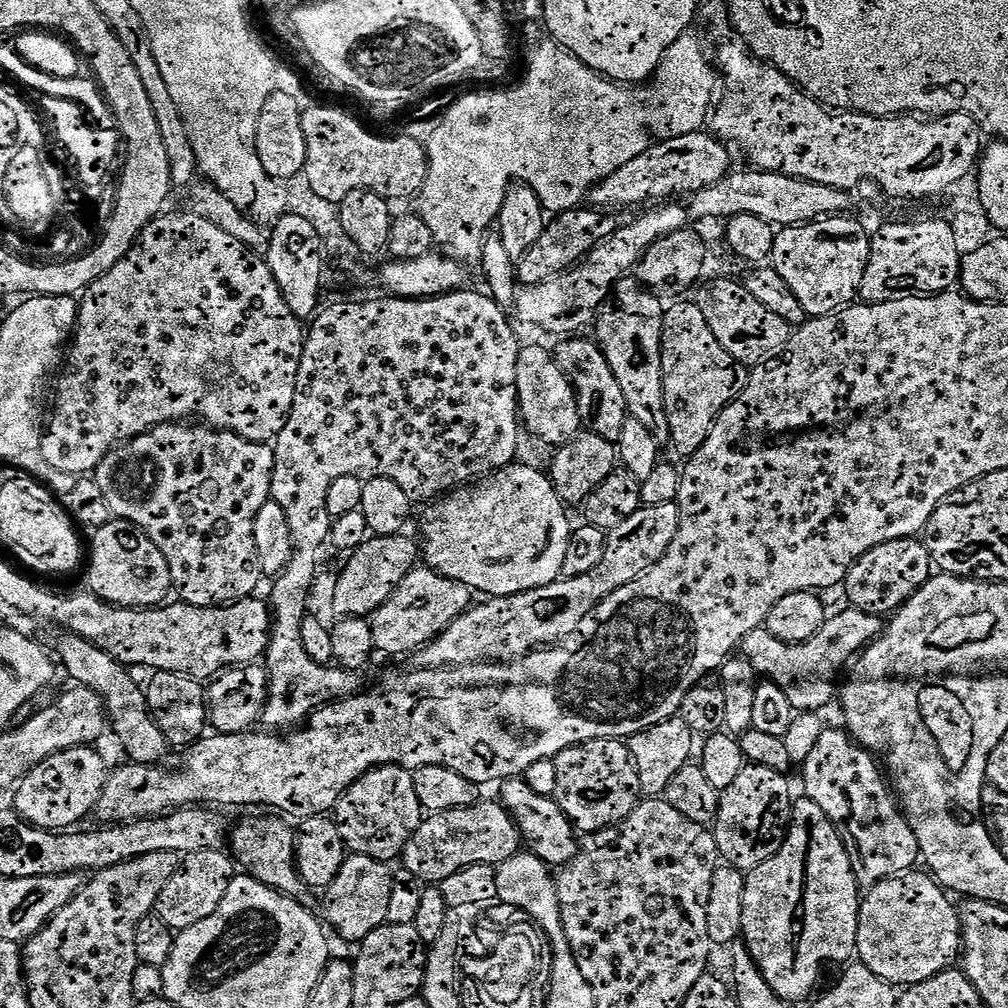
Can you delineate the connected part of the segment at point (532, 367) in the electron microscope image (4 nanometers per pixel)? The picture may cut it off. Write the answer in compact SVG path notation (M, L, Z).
M525 343L521 347L516 363L516 399L523 427L527 431L529 428L538 439L545 440L548 444L559 445L565 438L575 437L581 431L582 409L569 373L561 367L557 357L553 356L540 344Z

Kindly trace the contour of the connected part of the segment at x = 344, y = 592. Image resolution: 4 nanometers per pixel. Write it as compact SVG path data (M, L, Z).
M376 536L373 540L365 539L360 545L336 580L336 612L340 614L375 613L417 563L417 541L415 544L408 536Z

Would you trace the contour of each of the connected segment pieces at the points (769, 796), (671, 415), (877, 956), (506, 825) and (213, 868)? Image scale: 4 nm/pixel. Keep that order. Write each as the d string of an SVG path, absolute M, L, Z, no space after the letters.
M764 762L745 763L738 778L734 778L734 782L730 782L730 786L723 789L720 809L714 817L714 831L716 844L725 861L759 861L769 855L773 845L783 841L788 831L794 807L792 784L778 769L767 768L768 766Z
M680 300L677 304L669 303L664 313L664 341L662 342L662 374L664 375L664 413L668 415L668 422L666 425L667 431L672 431L672 440L680 448L685 448L685 453L691 454L699 450L702 442L706 442L706 438L710 434L710 430L714 426L714 422L719 418L721 410L727 404L732 403L738 395L738 389L742 384L742 376L736 373L736 364L732 361L729 345L721 340L717 335L717 329L714 327L707 311L703 307L700 308L696 304L691 304L688 300Z
M909 870L906 872L901 872L895 876L887 876L884 880L880 880L876 884L871 885L863 893L860 902L860 913L858 918L854 922L854 948L858 953L859 959L863 964L868 967L874 974L878 974L884 980L891 982L896 986L907 986L910 984L917 984L923 980L929 980L932 976L937 976L939 972L945 971L949 967L948 964L952 959L959 957L962 952L962 933L960 930L960 913L958 911L957 905L954 903L952 905L953 897L949 895L943 884L936 879L935 876L929 874L927 871L920 872L921 870Z
M465 803L463 806L449 806L443 810L436 810L432 817L421 819L408 843L402 849L403 867L414 874L418 874L425 882L436 882L441 878L454 874L459 868L479 862L499 862L509 856L515 856L522 848L522 833L519 825L512 817L512 813L503 803L478 804Z
M200 848L189 856L185 855L161 890L158 912L175 926L187 926L212 914L222 898L226 898L230 882L238 875L237 861L225 852L220 848Z

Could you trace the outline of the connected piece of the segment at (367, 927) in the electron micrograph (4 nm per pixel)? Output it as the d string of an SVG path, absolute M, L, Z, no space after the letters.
M364 852L345 855L342 870L338 870L336 877L326 886L328 897L324 900L327 923L332 923L344 936L356 936L357 941L366 939L375 928L380 928L388 920L390 890L394 890L396 881L394 868L379 860L376 857L379 855Z

